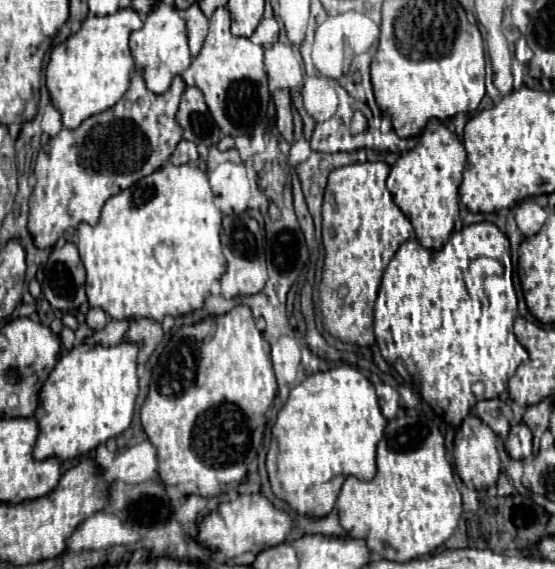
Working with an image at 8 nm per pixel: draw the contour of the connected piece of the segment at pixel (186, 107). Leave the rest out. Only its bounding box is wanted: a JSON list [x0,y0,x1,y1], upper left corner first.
[177,87,221,147]

